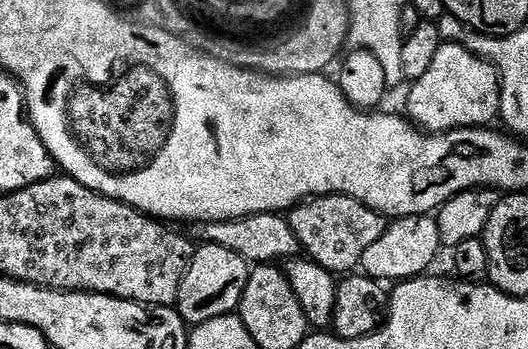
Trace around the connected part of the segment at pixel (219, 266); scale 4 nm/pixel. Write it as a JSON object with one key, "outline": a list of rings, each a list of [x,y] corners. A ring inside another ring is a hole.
{"outline":[[[218,244],[197,245],[182,276],[175,310],[189,327],[200,326],[206,320],[239,311],[249,269],[249,262],[238,256],[238,252],[230,252],[230,248],[222,248]]]}

